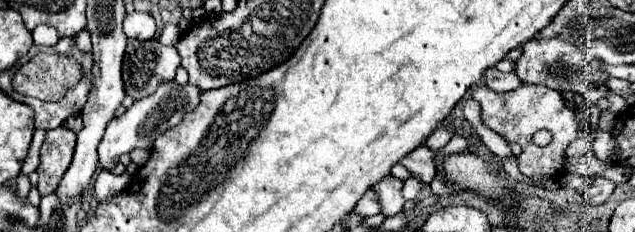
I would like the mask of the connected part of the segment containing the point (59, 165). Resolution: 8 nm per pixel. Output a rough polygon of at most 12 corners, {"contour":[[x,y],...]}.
{"contour":[[66,127],[46,131],[36,187],[54,193],[72,161],[76,133]]}

